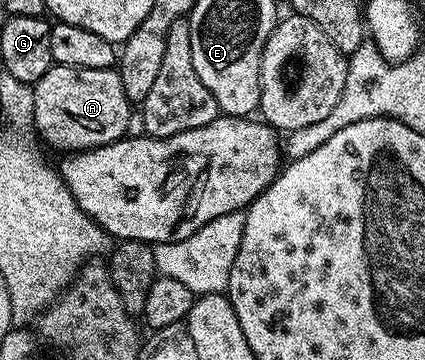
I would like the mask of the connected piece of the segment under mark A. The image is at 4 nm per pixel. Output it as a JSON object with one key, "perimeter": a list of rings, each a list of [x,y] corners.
{"perimeter":[[[52,64],[45,75],[36,81],[33,95],[33,126],[55,149],[63,151],[86,151],[108,145],[114,141],[121,141],[127,136],[129,115],[133,112],[133,102],[125,95],[125,86],[121,83],[118,68],[98,69],[97,67],[65,67]]]}

